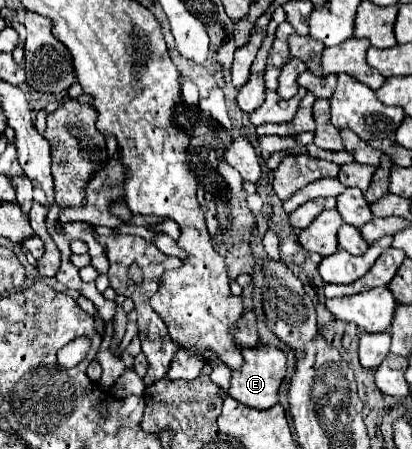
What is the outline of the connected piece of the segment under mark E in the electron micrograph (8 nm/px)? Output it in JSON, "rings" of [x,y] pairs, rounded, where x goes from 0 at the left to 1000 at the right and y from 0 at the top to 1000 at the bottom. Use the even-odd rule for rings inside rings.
{"rings":[[[624,768],[624,773],[580,773],[590,791],[590,813],[575,826],[561,826],[561,853],[556,853],[556,884],[570,893],[619,906],[619,911],[653,911],[672,898],[672,871],[677,857],[697,831],[697,795],[658,768]]]}

